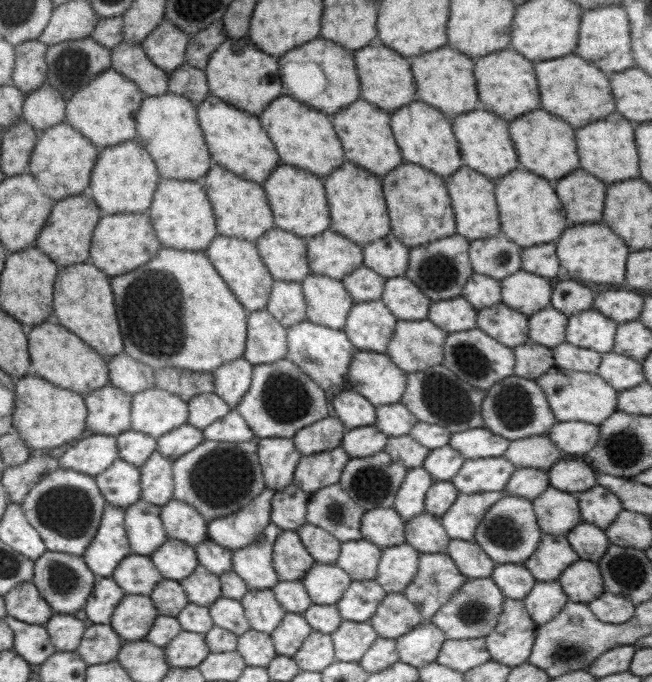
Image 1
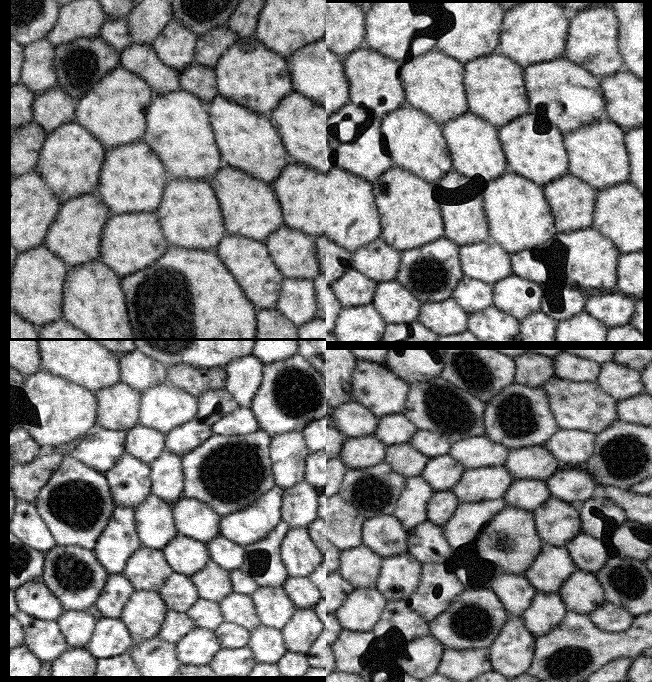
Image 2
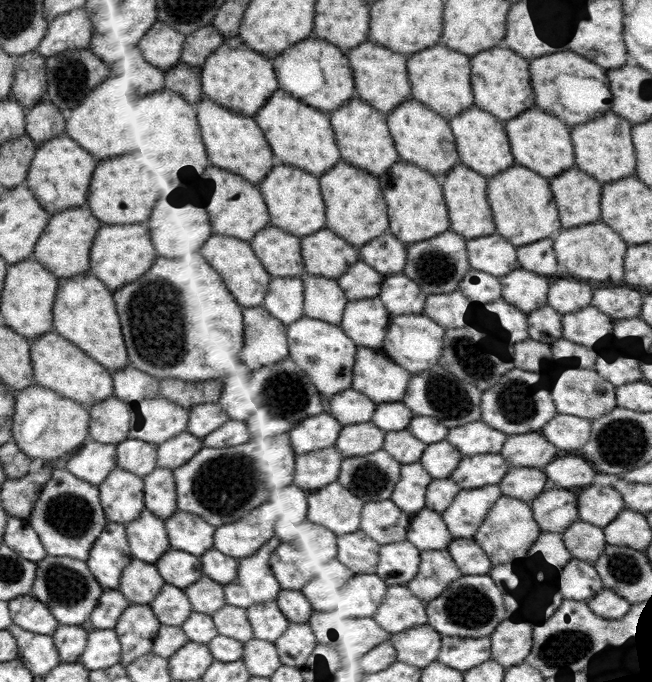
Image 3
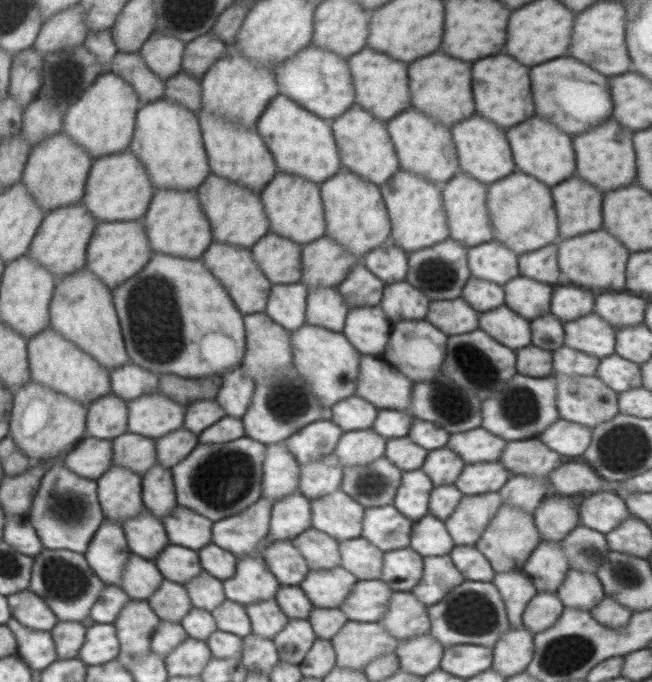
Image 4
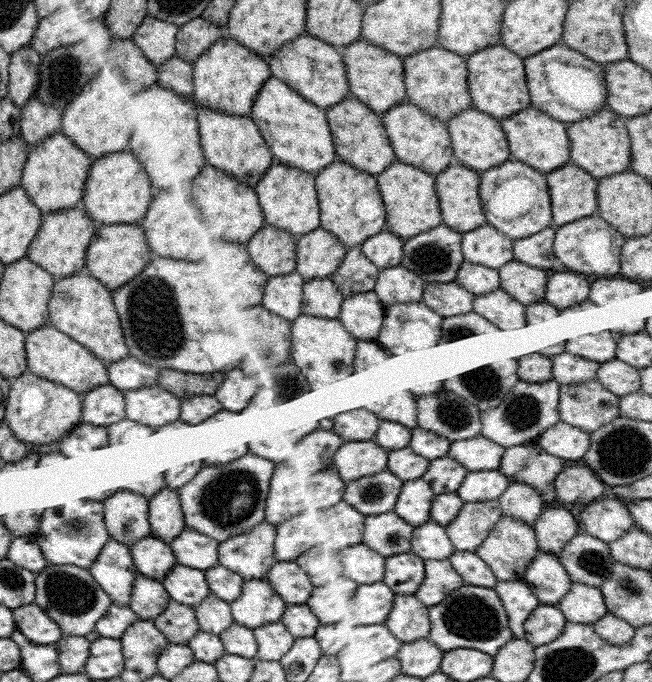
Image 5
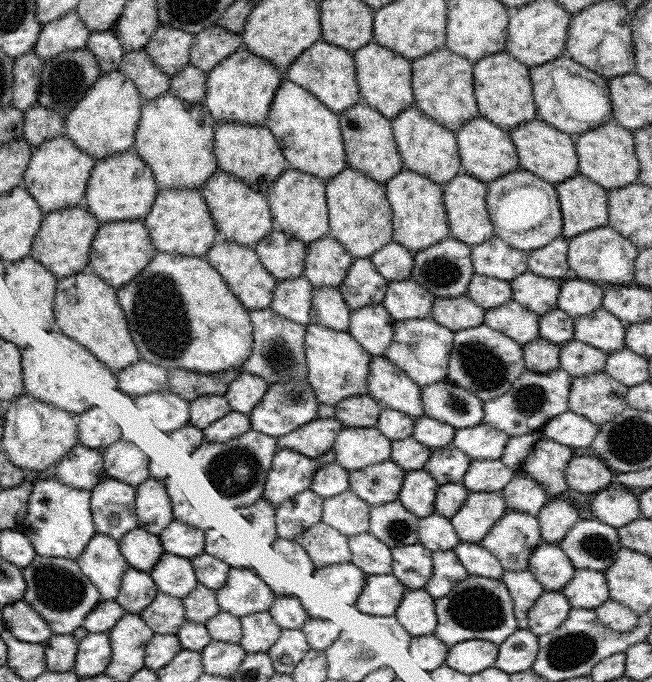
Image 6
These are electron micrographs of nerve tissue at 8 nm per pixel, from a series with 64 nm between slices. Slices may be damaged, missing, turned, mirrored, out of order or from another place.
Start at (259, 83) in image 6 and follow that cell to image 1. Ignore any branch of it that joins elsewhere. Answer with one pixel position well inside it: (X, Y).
(237, 73)

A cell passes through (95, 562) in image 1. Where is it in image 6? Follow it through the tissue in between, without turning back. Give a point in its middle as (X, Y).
(101, 560)

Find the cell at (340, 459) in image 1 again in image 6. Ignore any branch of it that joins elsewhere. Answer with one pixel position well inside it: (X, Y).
(331, 480)

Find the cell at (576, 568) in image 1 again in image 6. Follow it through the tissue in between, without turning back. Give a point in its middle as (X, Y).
(587, 589)

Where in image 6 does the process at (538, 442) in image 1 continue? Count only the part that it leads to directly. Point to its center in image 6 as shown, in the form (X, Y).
(531, 455)

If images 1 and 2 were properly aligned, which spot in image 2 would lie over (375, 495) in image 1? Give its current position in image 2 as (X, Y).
(375, 503)

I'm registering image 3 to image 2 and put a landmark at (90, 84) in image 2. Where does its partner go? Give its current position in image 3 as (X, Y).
(82, 94)

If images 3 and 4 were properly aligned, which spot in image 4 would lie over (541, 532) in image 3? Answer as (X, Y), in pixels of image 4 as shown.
(543, 538)

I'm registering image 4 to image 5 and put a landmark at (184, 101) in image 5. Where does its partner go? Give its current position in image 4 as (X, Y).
(189, 117)

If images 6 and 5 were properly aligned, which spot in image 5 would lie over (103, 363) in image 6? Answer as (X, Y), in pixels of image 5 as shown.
(95, 359)

